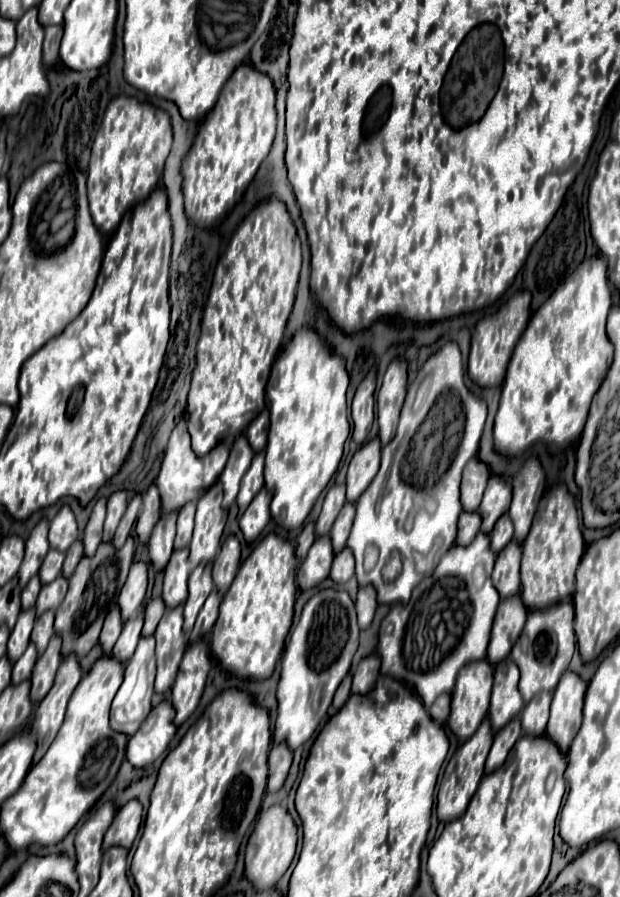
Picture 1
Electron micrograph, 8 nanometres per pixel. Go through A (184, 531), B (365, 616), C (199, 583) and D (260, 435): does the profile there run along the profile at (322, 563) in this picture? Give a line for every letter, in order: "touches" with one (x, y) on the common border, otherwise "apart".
A: apart
B: apart
C: apart
D: apart

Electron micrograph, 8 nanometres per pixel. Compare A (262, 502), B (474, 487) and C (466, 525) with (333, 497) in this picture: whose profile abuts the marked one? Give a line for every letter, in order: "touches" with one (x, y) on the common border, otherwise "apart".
A: apart
B: apart
C: apart

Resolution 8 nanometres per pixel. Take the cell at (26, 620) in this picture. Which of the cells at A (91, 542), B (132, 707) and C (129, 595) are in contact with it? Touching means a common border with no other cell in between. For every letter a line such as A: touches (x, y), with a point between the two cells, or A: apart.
A: apart
B: apart
C: apart

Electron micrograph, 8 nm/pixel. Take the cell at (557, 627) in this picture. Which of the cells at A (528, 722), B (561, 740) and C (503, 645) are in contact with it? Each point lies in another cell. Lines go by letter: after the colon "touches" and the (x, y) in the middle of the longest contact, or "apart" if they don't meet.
A: touches (539, 692)
B: touches (559, 680)
C: touches (520, 634)

